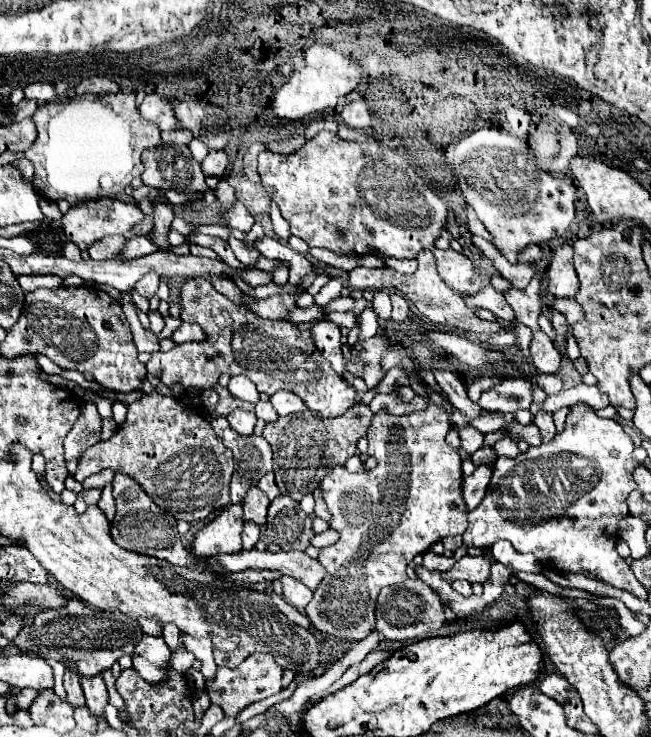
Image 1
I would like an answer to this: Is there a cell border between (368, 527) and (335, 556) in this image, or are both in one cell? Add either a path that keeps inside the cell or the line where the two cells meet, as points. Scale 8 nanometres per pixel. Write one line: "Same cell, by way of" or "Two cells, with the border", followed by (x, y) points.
Same cell, by way of (354, 545)

